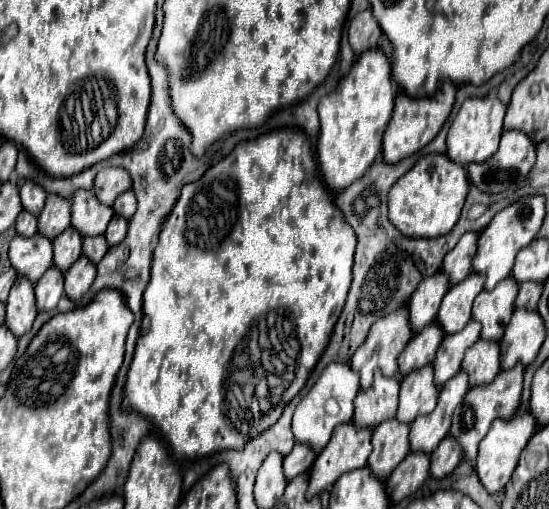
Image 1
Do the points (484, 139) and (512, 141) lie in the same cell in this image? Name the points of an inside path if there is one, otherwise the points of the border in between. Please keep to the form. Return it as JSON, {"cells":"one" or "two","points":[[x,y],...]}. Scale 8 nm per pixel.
{"cells":"two","points":[[465,167],[468,164],[485,162],[488,158],[494,156],[498,151],[503,131]]}

